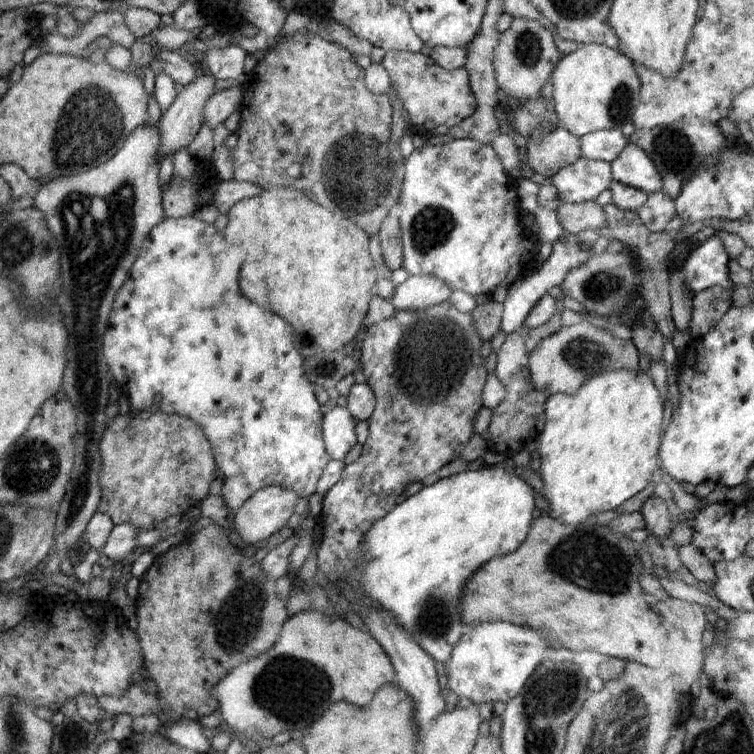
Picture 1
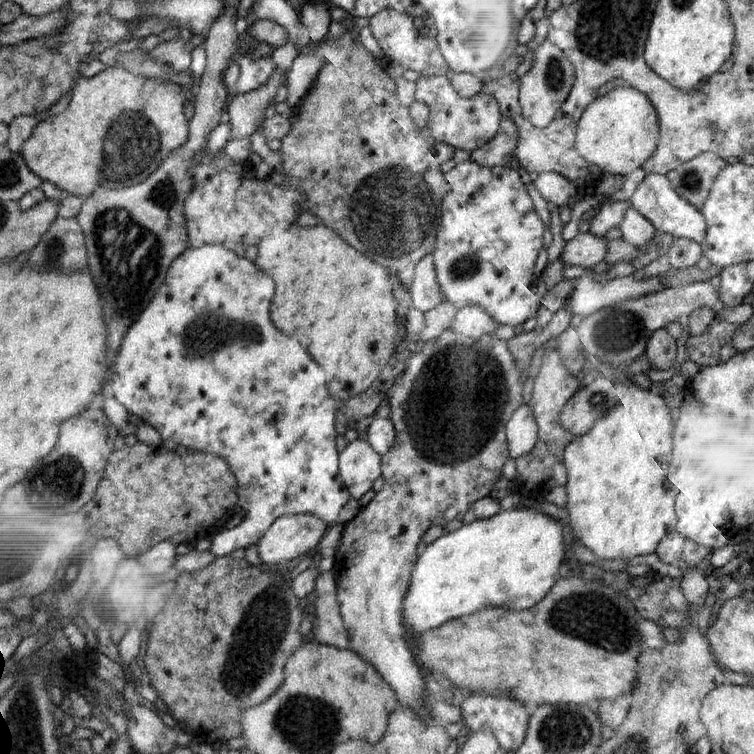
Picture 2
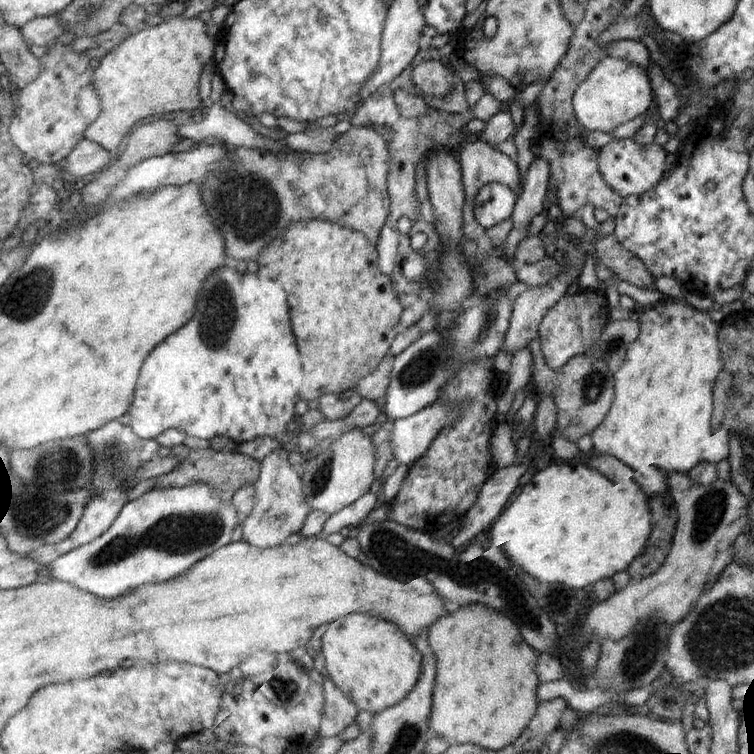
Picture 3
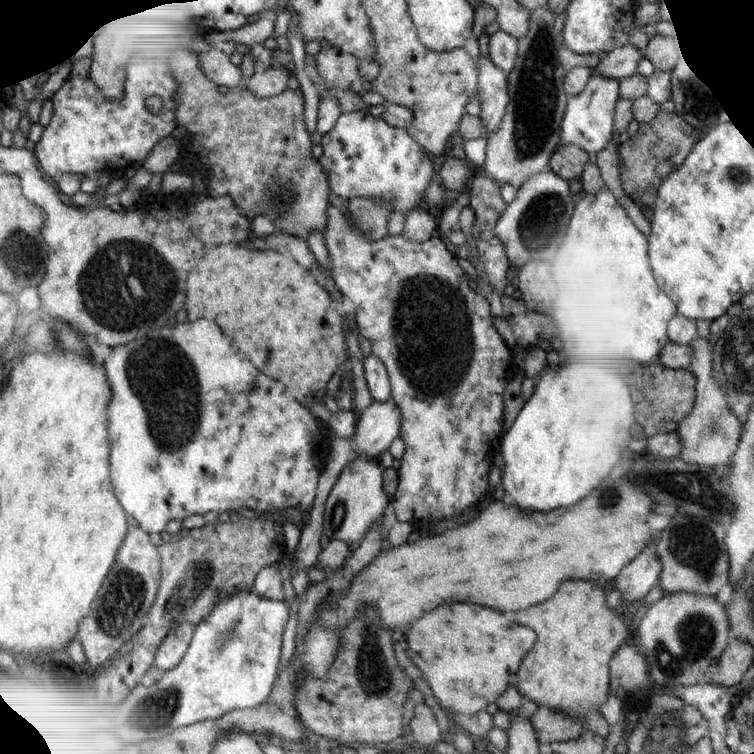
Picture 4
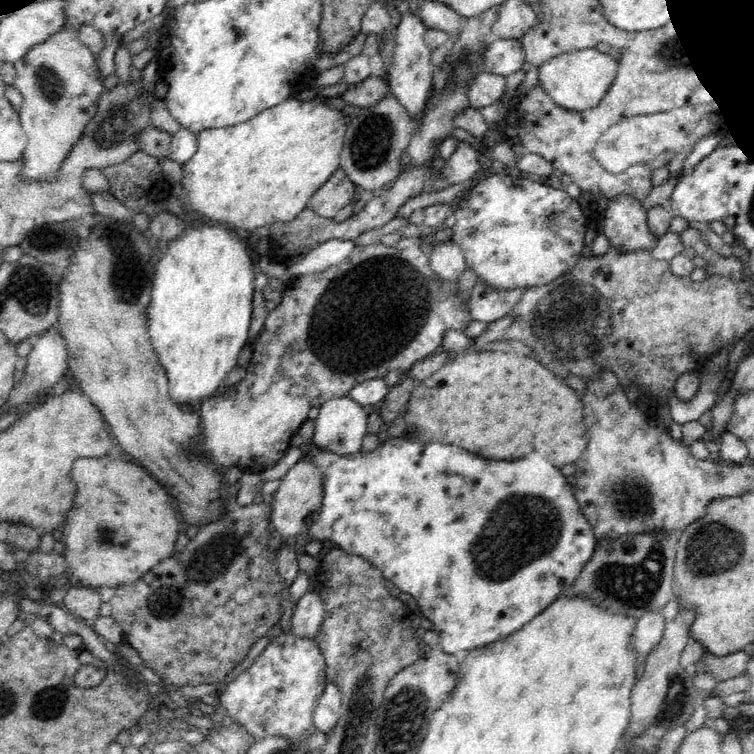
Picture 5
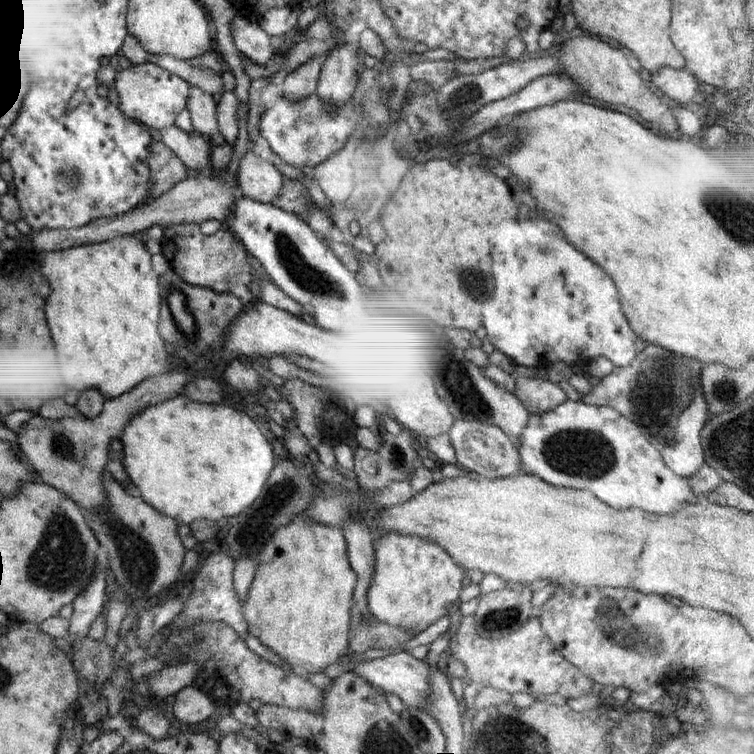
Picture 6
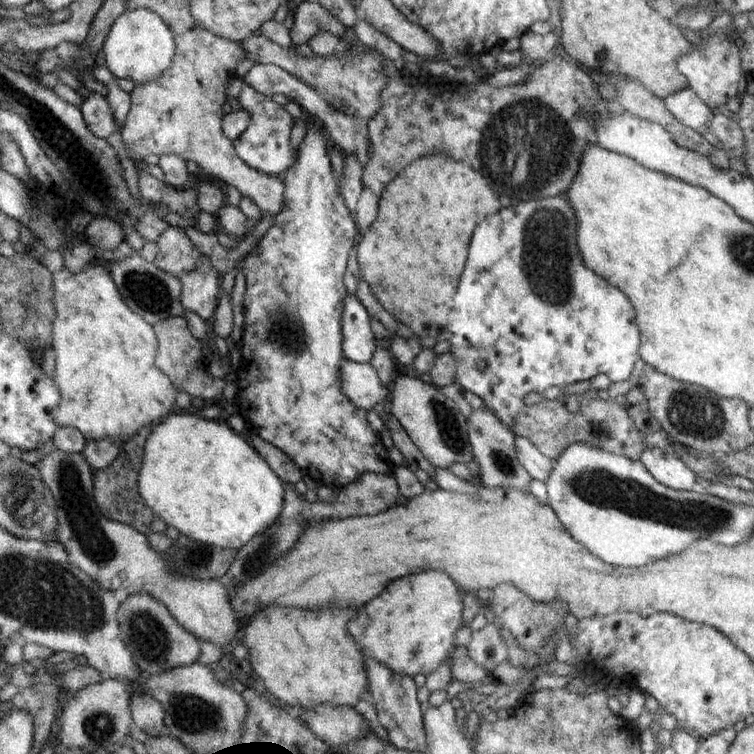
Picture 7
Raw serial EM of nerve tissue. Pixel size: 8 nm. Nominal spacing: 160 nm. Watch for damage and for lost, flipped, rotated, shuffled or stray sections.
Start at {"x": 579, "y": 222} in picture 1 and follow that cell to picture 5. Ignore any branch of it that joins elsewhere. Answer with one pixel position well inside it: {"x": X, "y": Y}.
{"x": 462, "y": 165}

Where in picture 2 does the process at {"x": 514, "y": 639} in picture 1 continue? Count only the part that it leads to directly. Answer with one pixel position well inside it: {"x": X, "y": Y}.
{"x": 509, "y": 721}

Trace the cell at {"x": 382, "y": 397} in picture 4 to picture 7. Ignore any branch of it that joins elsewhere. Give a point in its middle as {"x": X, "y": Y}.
{"x": 358, "y": 343}

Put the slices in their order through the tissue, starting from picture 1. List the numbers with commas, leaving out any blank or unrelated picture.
1, 2, 5, 4, 7, 3, 6

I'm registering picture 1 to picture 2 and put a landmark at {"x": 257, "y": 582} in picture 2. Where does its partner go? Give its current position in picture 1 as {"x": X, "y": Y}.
{"x": 246, "y": 550}

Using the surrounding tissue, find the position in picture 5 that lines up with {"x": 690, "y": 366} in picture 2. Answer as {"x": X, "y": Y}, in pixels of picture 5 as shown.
{"x": 325, "y": 74}

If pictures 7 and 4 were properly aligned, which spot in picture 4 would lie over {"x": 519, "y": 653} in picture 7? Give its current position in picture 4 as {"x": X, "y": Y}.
{"x": 390, "y": 723}

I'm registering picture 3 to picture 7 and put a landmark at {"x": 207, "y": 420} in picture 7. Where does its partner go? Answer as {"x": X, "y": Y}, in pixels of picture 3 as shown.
{"x": 547, "y": 475}

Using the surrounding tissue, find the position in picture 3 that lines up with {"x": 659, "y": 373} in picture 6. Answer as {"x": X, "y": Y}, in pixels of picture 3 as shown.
{"x": 121, "y": 443}

